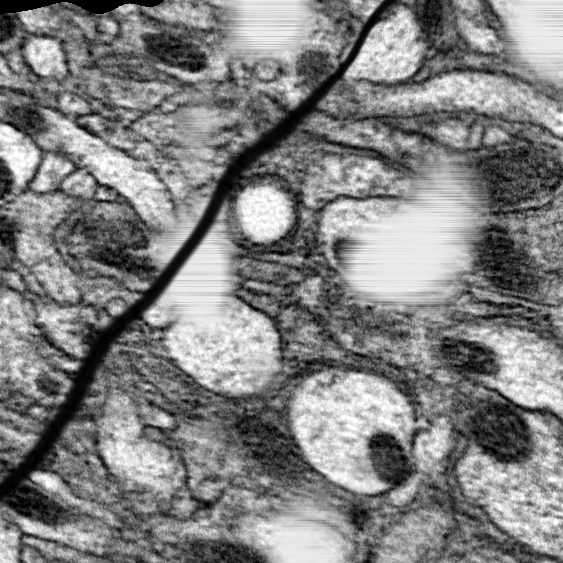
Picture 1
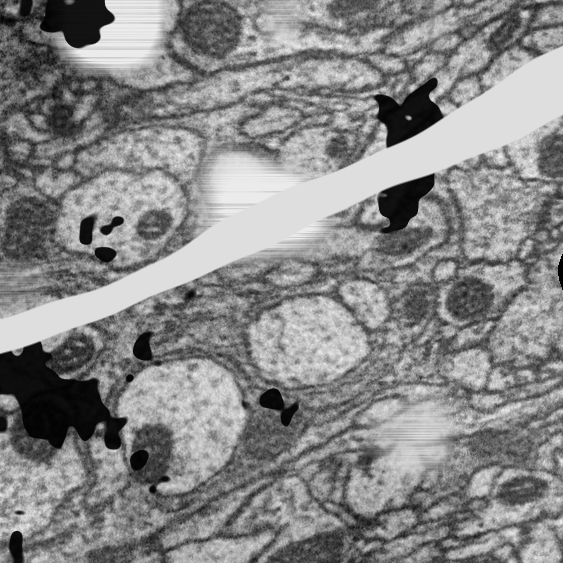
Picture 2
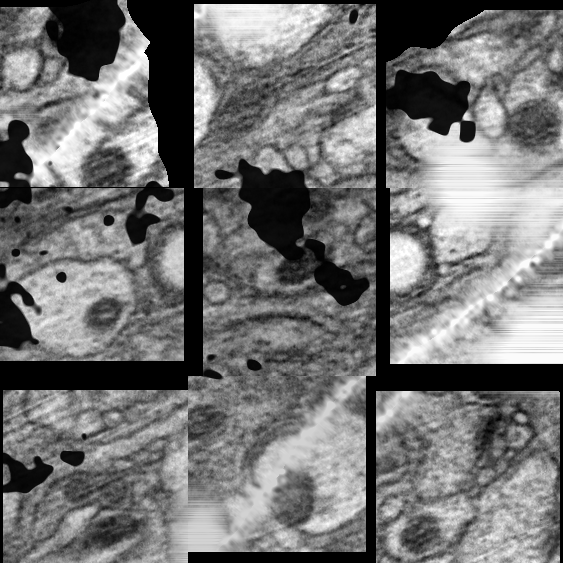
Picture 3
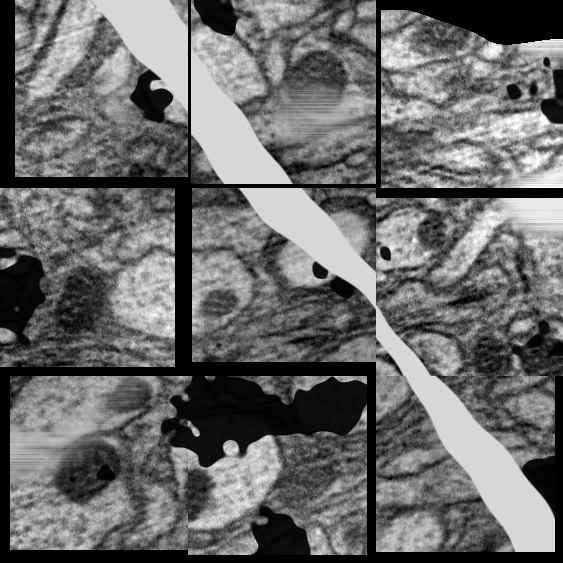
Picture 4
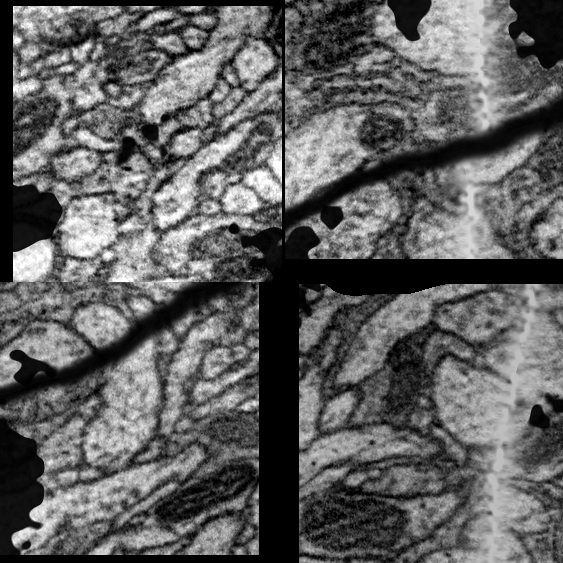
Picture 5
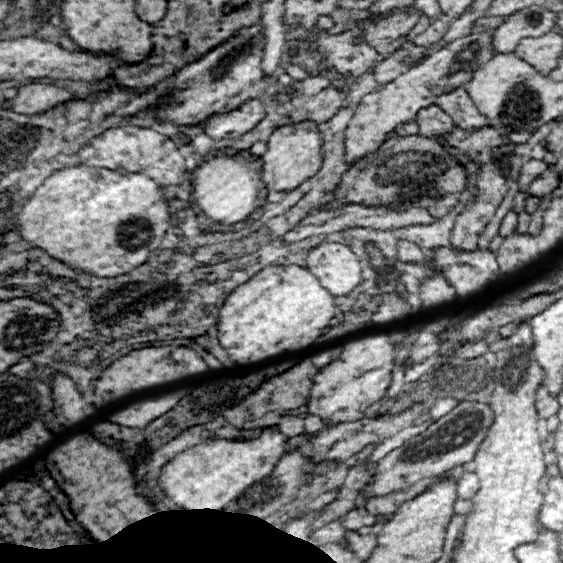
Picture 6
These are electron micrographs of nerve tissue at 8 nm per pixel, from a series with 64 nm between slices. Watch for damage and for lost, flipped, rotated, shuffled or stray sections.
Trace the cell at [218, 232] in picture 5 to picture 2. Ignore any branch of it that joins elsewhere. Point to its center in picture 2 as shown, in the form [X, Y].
[422, 225]

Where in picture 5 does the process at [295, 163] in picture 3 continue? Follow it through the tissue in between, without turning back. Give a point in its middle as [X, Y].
[67, 476]

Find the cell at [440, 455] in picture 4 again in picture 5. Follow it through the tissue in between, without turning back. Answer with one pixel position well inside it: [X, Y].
[89, 410]

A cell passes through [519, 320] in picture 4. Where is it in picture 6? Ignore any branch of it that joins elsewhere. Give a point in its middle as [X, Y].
[408, 253]

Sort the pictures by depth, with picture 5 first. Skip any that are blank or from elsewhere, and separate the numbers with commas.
5, 6, 1, 3, 2, 4

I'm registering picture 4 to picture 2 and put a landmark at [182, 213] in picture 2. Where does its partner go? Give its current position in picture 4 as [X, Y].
[247, 295]

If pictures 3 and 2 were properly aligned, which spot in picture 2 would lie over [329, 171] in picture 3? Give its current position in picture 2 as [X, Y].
[352, 505]

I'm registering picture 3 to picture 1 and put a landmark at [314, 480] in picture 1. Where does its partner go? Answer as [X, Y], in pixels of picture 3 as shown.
[198, 156]

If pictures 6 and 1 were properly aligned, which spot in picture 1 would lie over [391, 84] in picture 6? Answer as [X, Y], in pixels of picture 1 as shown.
[120, 152]

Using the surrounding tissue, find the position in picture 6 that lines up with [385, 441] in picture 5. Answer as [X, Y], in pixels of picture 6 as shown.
[20, 58]

